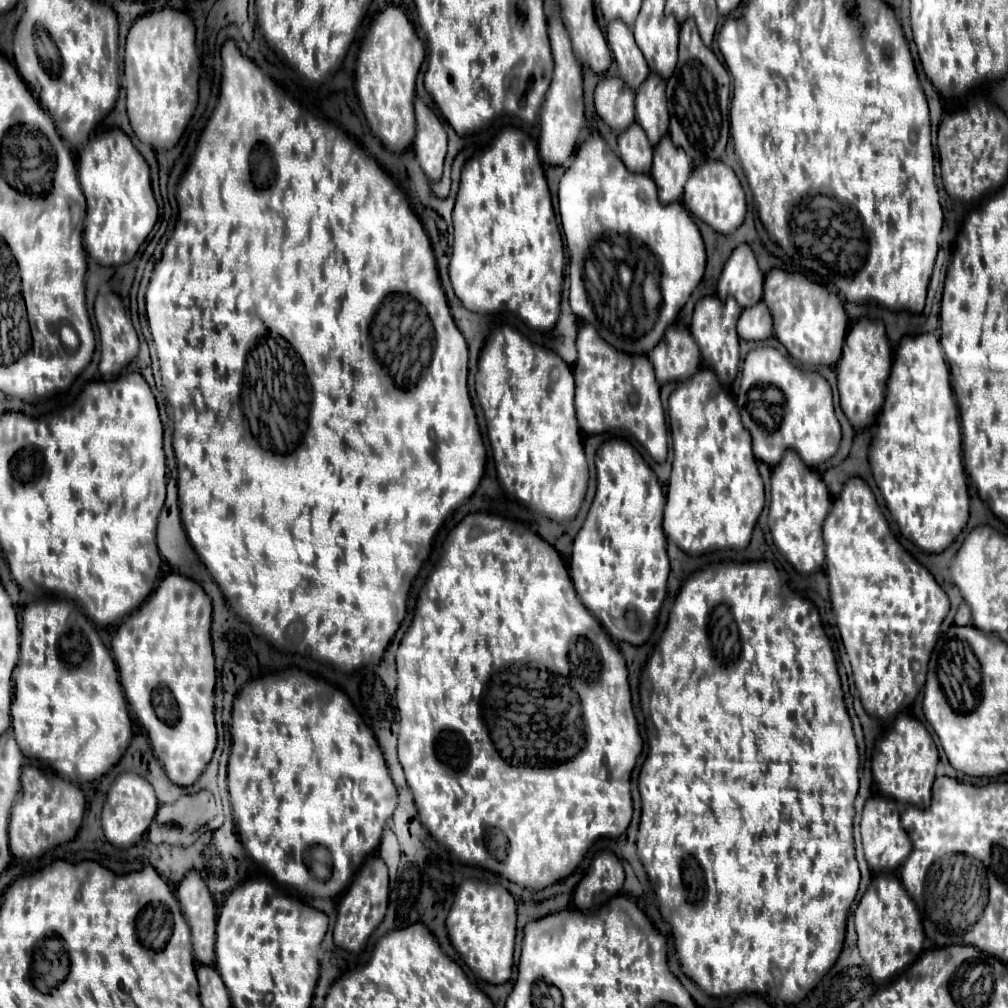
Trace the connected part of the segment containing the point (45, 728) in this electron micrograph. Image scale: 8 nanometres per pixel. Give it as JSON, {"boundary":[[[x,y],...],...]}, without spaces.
{"boundary":[[[68,602],[28,604],[22,612],[20,630],[20,662],[13,672],[16,688],[11,704],[11,728],[20,752],[26,758],[46,762],[58,776],[80,786],[102,778],[114,764],[118,764],[132,738],[128,704],[124,700],[116,664],[110,652],[106,650],[98,632],[86,620],[86,616]]]}

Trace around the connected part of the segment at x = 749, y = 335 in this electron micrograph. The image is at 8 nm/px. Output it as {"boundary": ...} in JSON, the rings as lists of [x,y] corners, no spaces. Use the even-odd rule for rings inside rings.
{"boundary":[[[764,302],[742,310],[738,320],[738,336],[742,340],[766,340],[772,336],[772,316]]]}

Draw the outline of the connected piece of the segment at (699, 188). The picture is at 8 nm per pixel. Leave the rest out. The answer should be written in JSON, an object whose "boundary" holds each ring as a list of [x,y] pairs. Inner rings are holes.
{"boundary":[[[710,160],[702,166],[698,166],[692,176],[688,178],[688,184],[684,188],[684,206],[698,216],[704,224],[714,228],[720,234],[732,234],[744,220],[746,214],[746,198],[744,190],[734,174],[734,170],[718,160]]]}

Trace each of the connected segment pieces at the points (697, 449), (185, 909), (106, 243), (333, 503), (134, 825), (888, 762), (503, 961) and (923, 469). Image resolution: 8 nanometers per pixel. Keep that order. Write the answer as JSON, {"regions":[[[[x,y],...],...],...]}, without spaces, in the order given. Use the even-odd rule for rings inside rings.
{"regions":[[[[708,368],[680,382],[670,396],[674,464],[668,482],[664,534],[682,552],[702,556],[714,550],[744,550],[764,508],[764,486],[752,454],[750,432],[742,426],[730,392]]],[[[192,870],[176,888],[176,898],[180,902],[182,914],[192,932],[194,956],[200,964],[214,964],[214,944],[216,944],[216,904],[206,888],[202,876]]],[[[112,128],[90,138],[78,158],[78,180],[88,202],[84,248],[102,266],[130,262],[158,220],[158,204],[150,186],[150,168],[130,138]]],[[[228,40],[222,48],[222,64],[224,70],[218,106],[198,140],[190,168],[178,182],[176,198],[180,206],[180,218],[146,290],[146,316],[158,352],[166,398],[162,392],[152,392],[159,401],[168,400],[168,403],[162,404],[162,408],[167,413],[172,413],[170,434],[164,434],[163,440],[167,481],[176,482],[180,518],[192,548],[204,562],[214,582],[220,586],[228,606],[252,628],[256,636],[264,638],[266,642],[276,642],[286,632],[286,626],[298,620],[304,624],[304,640],[312,648],[312,652],[316,652],[318,660],[332,660],[332,664],[340,664],[340,668],[360,668],[370,664],[376,666],[384,658],[390,640],[394,638],[406,616],[406,598],[412,580],[418,576],[422,562],[430,554],[434,534],[438,532],[446,516],[452,514],[476,492],[484,474],[486,448],[466,386],[468,346],[452,320],[438,278],[430,240],[394,180],[384,174],[384,170],[366,154],[362,146],[356,144],[356,140],[346,136],[336,126],[316,118],[312,112],[304,110],[298,102],[286,96],[286,92],[282,92],[272,82],[272,78],[264,76],[264,72],[252,60],[240,54],[232,40]],[[390,294],[400,294],[410,300],[410,304],[404,302],[404,308],[400,312],[400,336],[408,336],[408,340],[420,340],[422,344],[430,342],[430,346],[436,342],[434,354],[430,350],[428,360],[428,364],[432,364],[424,366],[422,376],[416,376],[416,386],[408,392],[392,384],[388,372],[384,372],[376,356],[372,356],[372,346],[368,340],[370,322],[374,320],[374,314],[380,308],[382,300]],[[262,336],[280,336],[288,340],[292,348],[296,348],[298,356],[304,360],[304,370],[308,382],[312,384],[312,412],[308,416],[306,452],[300,458],[296,454],[274,454],[260,448],[260,444],[246,444],[246,422],[240,408],[242,374],[250,348]]],[[[134,772],[120,774],[110,786],[106,804],[102,808],[102,830],[106,840],[116,848],[134,846],[146,834],[150,822],[156,816],[156,810],[158,810],[158,800],[156,800],[154,788]]],[[[900,714],[894,720],[894,726],[888,730],[884,740],[878,740],[872,754],[872,774],[882,796],[912,804],[916,808],[928,808],[930,804],[930,788],[936,776],[936,764],[938,750],[932,736],[924,728],[924,724],[906,714]]],[[[466,880],[456,892],[456,900],[446,918],[452,946],[468,968],[490,984],[506,984],[512,978],[516,942],[516,900],[500,884]]],[[[932,334],[904,338],[896,350],[896,360],[886,388],[886,402],[878,416],[874,442],[870,446],[870,466],[902,536],[912,540],[918,548],[928,554],[940,554],[964,530],[968,522],[970,498],[962,466],[958,406],[950,388],[950,370],[944,360],[942,346]]]]}

